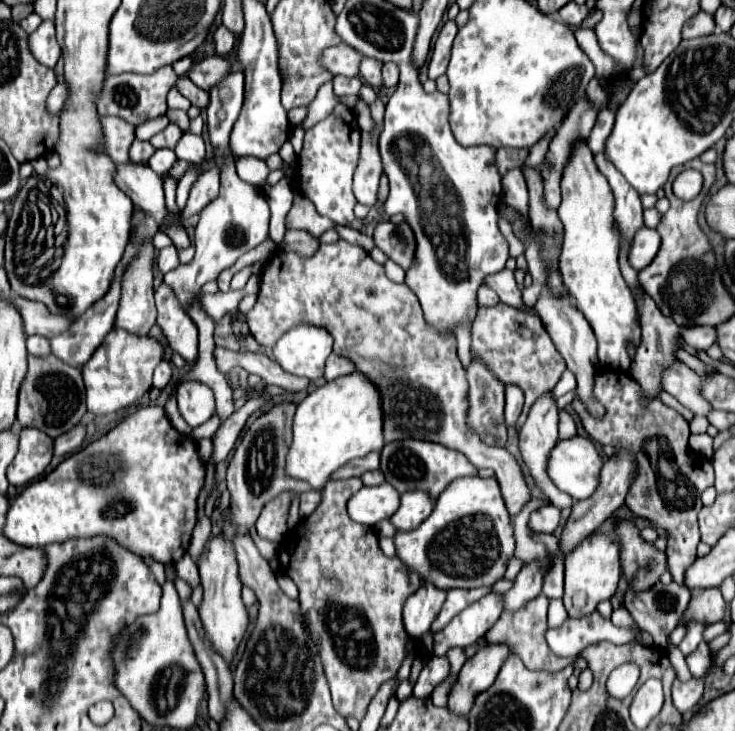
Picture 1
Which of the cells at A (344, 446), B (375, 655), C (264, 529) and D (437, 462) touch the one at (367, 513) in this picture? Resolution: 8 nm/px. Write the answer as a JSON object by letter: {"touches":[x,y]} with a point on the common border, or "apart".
{"A":"apart","B":{"touches":[350,516]},"C":"apart","D":{"touches":[393,486]}}

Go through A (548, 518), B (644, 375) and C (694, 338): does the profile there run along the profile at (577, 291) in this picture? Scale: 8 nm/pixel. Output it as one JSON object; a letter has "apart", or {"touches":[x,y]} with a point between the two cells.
{"A":"apart","B":{"touches":[640,331]},"C":"apart"}

